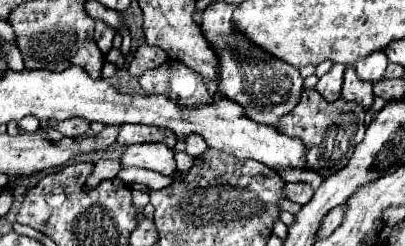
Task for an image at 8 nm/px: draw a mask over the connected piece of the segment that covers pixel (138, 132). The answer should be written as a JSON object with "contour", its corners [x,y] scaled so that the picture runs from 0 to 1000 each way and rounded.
{"contour":[[[353,504],[299,512],[289,585],[323,593],[323,585],[358,585],[358,577],[407,577],[412,593],[432,602],[437,561],[432,545],[422,545],[422,528],[398,528],[388,512],[353,512]]]}

